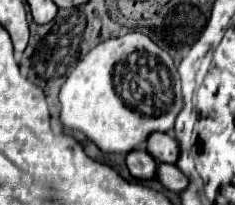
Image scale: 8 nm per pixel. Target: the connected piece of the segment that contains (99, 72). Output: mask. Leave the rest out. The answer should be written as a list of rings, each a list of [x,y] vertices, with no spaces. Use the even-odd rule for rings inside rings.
[[[128,32],[98,44],[78,62],[60,90],[60,104],[60,118],[64,126],[84,132],[102,152],[128,154],[132,150],[146,148],[146,140],[152,132],[170,132],[176,114],[180,114],[180,106],[184,106],[184,100],[180,90],[180,76],[172,56],[146,34]]]

